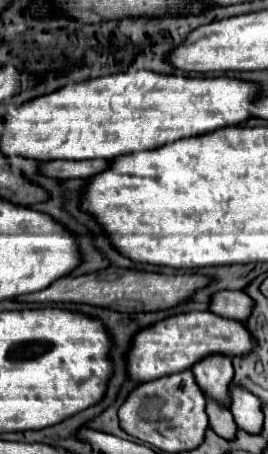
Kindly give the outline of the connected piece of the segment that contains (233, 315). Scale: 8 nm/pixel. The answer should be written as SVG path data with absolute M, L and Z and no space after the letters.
M219 290L211 296L209 310L223 318L243 322L247 312L251 312L251 298L241 290Z

